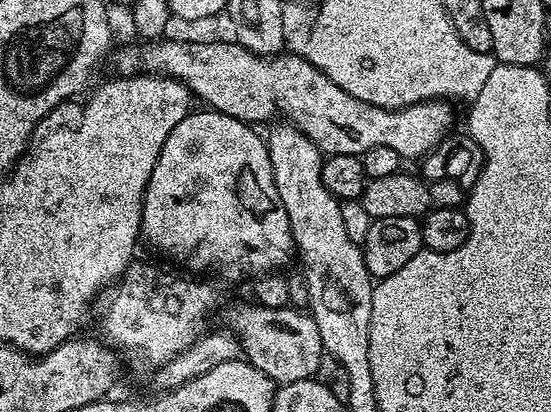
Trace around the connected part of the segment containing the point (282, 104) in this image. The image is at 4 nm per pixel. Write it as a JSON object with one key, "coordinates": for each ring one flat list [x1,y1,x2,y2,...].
{"coordinates":[[160,39,158,42,148,43,140,50,138,43,116,51,115,68,119,76,138,76,141,69,144,73,156,76,172,76,179,80,191,91,192,97,204,100,208,109,229,114,238,120,246,120,252,126,259,126,262,120,274,121,275,115,280,112,286,123,294,124,312,140,320,152,328,157,335,155,353,155,362,157,365,150,373,146,390,146,397,150,397,154,404,161,415,160,427,155,452,131,451,123,455,116,451,113,452,105,448,101,426,100,408,108,381,108,369,102,361,102,361,98,353,98,353,94,345,94,337,82,333,82,321,70,317,70,307,61,306,55,287,56,276,54,274,56,258,56,243,48,240,44,223,40,211,40,208,44,186,44,183,40]]}

